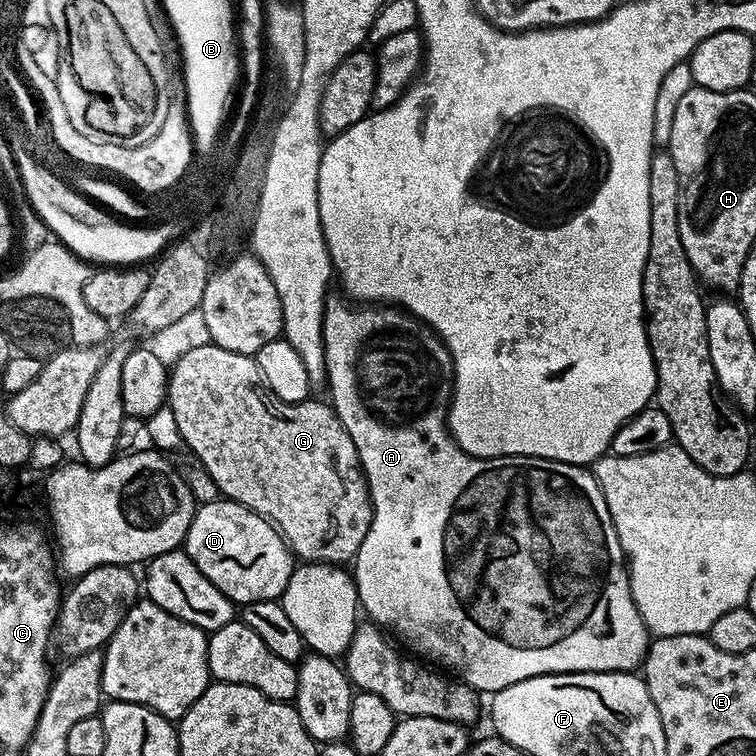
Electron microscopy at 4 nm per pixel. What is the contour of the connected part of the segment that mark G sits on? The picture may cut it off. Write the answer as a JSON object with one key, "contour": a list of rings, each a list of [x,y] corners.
{"contour":[[[211,342],[203,343],[197,348],[186,349],[177,358],[176,365],[174,363],[171,365],[168,378],[166,407],[174,410],[174,419],[178,421],[178,430],[182,430],[185,449],[189,453],[192,451],[200,459],[197,460],[199,467],[204,468],[206,474],[210,474],[210,478],[214,478],[217,493],[223,499],[238,502],[242,506],[254,510],[260,516],[265,516],[278,529],[289,548],[292,549],[293,557],[313,564],[335,564],[337,566],[344,566],[355,561],[356,551],[362,546],[372,521],[372,499],[368,493],[368,479],[365,478],[364,472],[360,469],[358,450],[354,446],[350,434],[346,434],[346,430],[337,418],[331,403],[325,402],[323,399],[321,399],[322,401],[315,400],[315,398],[303,400],[300,404],[287,404],[281,400],[275,400],[265,388],[253,357],[234,354],[234,350],[222,350],[222,346]]]}

